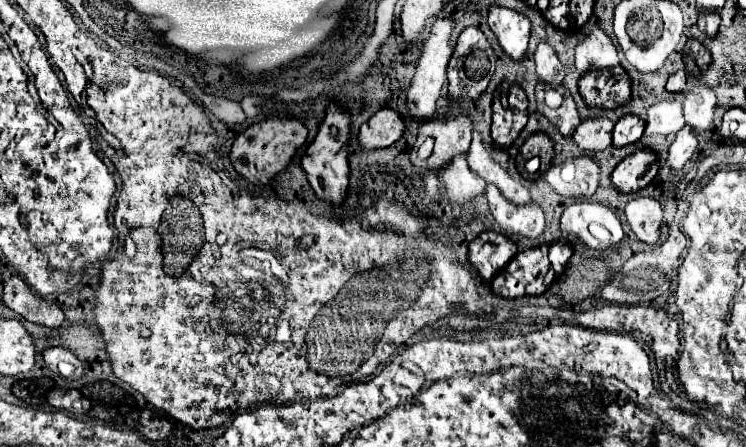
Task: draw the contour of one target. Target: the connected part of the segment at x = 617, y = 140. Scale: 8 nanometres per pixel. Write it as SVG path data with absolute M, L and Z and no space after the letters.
M624 115L614 125L614 147L624 147L628 143L636 143L644 133L644 119L636 115Z

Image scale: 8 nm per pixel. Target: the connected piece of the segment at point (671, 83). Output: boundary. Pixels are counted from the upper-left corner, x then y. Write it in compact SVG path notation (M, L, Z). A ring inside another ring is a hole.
M676 71L668 77L668 83L666 83L666 91L668 93L680 93L686 85L686 73L684 71Z

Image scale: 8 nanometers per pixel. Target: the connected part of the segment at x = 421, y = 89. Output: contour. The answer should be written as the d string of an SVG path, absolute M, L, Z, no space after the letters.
M450 17L436 19L432 29L430 29L428 39L422 45L422 53L418 57L418 67L416 67L416 73L412 77L412 85L408 91L408 109L410 109L410 115L414 115L414 117L428 119L436 113L436 101L438 101L442 85L446 81L446 67L448 67L448 61L450 61L452 51L454 51L450 45L452 29L454 29L454 23Z

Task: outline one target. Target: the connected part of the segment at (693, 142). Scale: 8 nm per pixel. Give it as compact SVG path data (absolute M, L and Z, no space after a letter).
M684 125L678 133L676 133L676 139L674 143L670 145L670 153L668 153L668 165L670 169L680 169L684 167L684 163L692 157L692 153L696 151L698 147L698 139L696 139L696 133L692 131L690 125Z

